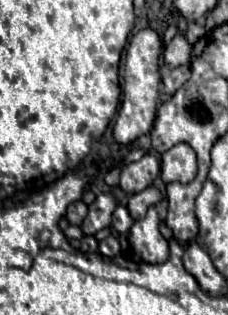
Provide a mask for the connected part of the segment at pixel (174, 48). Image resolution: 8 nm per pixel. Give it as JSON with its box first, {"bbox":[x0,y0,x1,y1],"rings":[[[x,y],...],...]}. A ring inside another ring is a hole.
{"bbox":[163,34,193,68],"rings":[[[177,34],[171,40],[171,44],[167,46],[165,54],[163,54],[163,64],[167,68],[177,68],[181,64],[189,64],[191,62],[191,54],[193,54],[191,44],[185,40],[183,34]]]}

